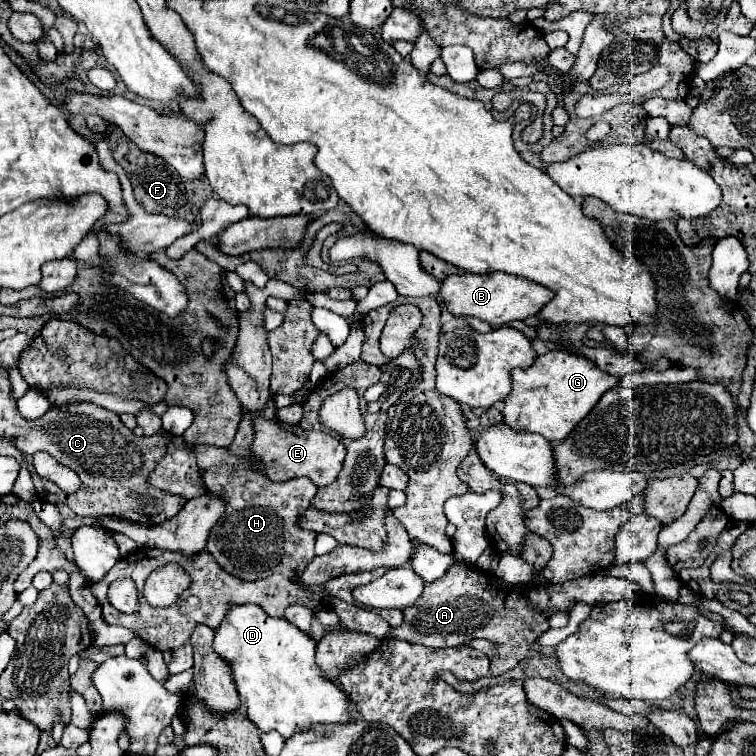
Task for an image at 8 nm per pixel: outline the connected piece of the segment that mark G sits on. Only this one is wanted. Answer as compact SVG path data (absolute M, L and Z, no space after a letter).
M548 351L536 357L528 369L512 371L512 391L504 399L504 423L510 429L540 433L550 443L560 443L598 403L600 395L618 383L616 377L600 371L590 359L568 353Z

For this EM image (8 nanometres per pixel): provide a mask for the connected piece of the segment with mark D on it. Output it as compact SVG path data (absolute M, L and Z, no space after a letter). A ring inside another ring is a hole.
M240 605L232 607L214 637L214 651L232 665L232 675L242 699L246 699L246 713L250 721L260 731L278 731L284 739L306 731L318 723L350 723L352 721L352 703L350 697L340 689L336 681L330 681L322 675L322 669L314 661L316 643L310 635L302 633L298 627L284 619L268 617L258 605Z

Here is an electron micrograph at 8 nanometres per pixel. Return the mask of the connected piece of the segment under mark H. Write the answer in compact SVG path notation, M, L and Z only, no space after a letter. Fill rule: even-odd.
M274 401L266 403L262 411L244 411L236 439L228 447L232 455L238 455L242 465L234 467L222 463L206 469L204 473L206 489L216 495L224 495L228 499L226 513L212 527L206 549L226 573L242 581L256 581L272 573L282 573L290 579L298 579L306 569L306 565L314 559L316 533L302 529L298 525L298 515L300 511L306 511L310 507L310 501L316 495L318 487L310 479L274 483L266 479L266 473L262 471L262 465L258 461L250 461L252 459L250 447L254 441L252 419L254 417L276 419L276 411L278 409Z

